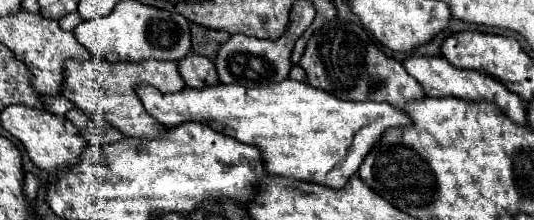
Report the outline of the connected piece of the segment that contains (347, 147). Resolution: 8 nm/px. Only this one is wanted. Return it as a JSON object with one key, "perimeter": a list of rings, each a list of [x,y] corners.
{"perimeter":[[[295,80],[251,90],[235,84],[217,84],[205,90],[185,88],[179,94],[163,94],[151,86],[139,86],[137,94],[145,110],[165,126],[201,122],[239,142],[259,146],[269,174],[331,188],[343,188],[357,174],[365,156],[389,128],[411,126],[411,118],[391,104],[345,102]]]}

